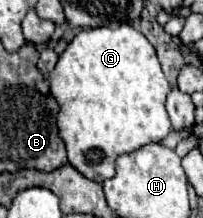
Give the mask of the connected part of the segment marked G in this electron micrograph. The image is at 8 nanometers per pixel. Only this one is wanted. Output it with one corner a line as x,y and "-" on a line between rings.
123,23
115,29
95,27
77,33
67,49
61,53
47,81
51,87
51,95
59,105
57,129
59,137
67,145
69,163
91,181
103,183
105,179
111,179
115,175
115,159
119,155
131,153
153,141
161,141
171,131
169,115
165,109
165,97
171,87
161,71
153,45
129,23

